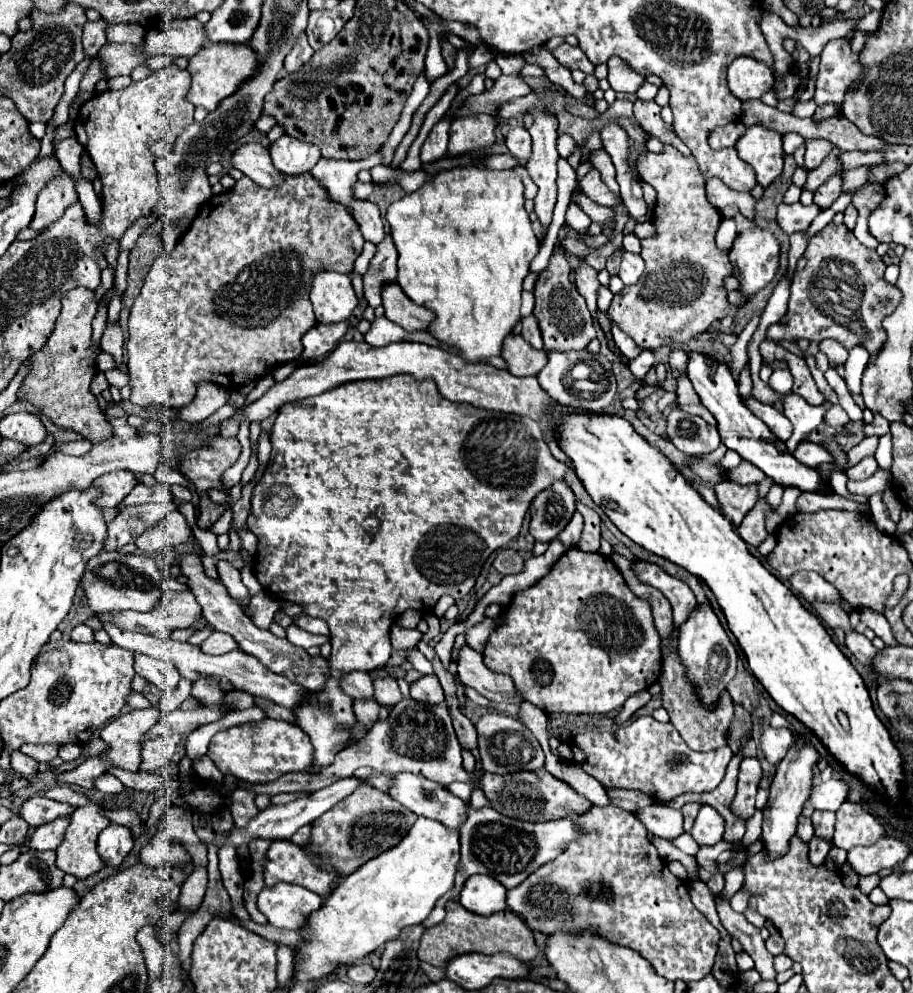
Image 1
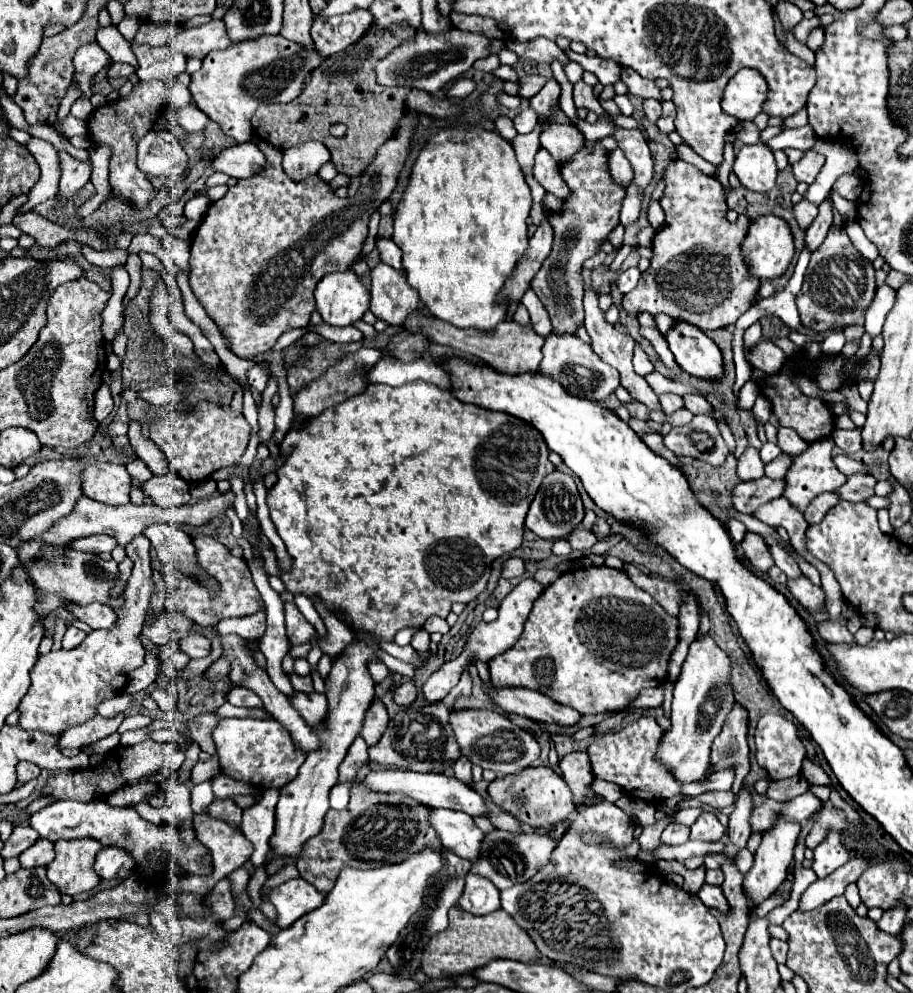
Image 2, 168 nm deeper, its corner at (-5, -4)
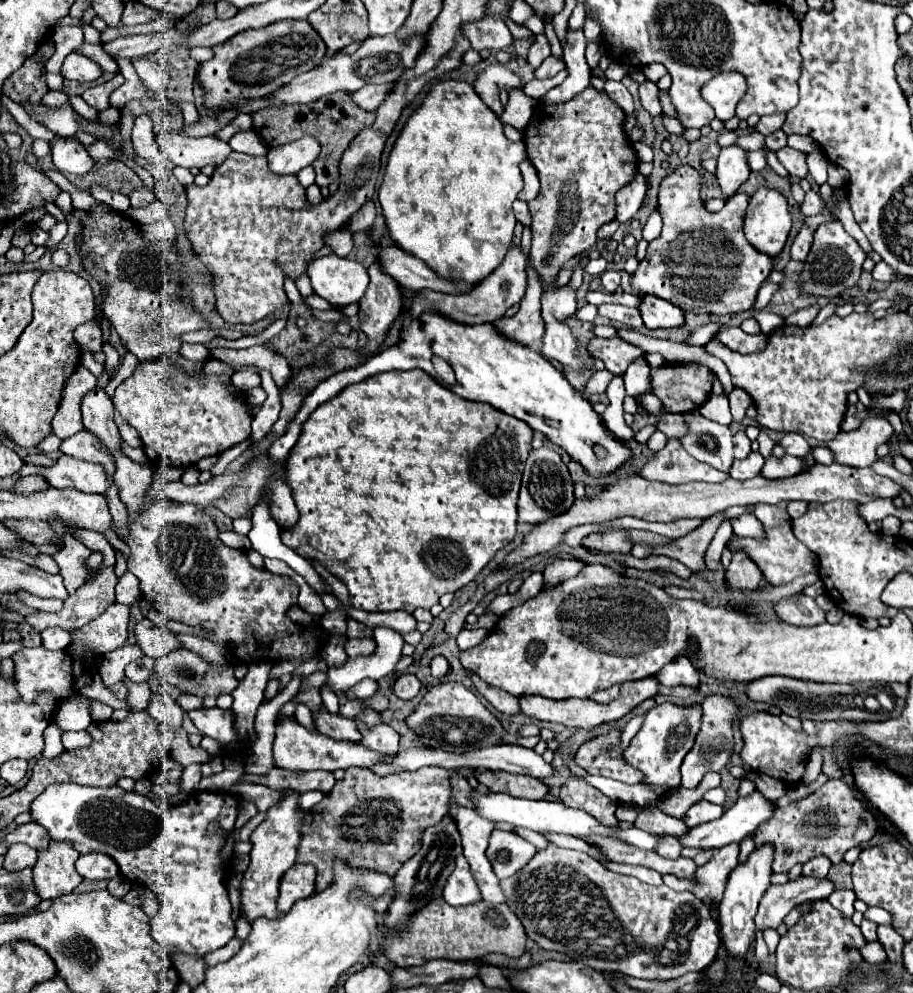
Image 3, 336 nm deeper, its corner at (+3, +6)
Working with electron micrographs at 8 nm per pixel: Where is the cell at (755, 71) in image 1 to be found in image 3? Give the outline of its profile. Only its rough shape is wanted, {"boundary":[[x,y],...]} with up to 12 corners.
{"boundary":[[738,73],[712,77],[700,95],[720,121],[732,119],[746,95]]}

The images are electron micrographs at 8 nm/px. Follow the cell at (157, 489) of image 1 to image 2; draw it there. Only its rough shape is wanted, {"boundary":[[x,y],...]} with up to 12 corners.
{"boundary":[[176,473],[148,479],[142,491],[160,507],[190,501],[188,481]]}

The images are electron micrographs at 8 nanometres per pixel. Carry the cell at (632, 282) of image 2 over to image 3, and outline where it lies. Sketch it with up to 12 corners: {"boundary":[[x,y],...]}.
{"boundary":[[604,271],[602,285],[614,293],[620,287],[618,271]]}

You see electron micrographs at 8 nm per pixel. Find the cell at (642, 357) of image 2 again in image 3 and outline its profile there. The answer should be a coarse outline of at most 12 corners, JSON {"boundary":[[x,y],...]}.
{"boundary":[[634,361],[624,373],[626,395],[650,389],[648,361]]}

